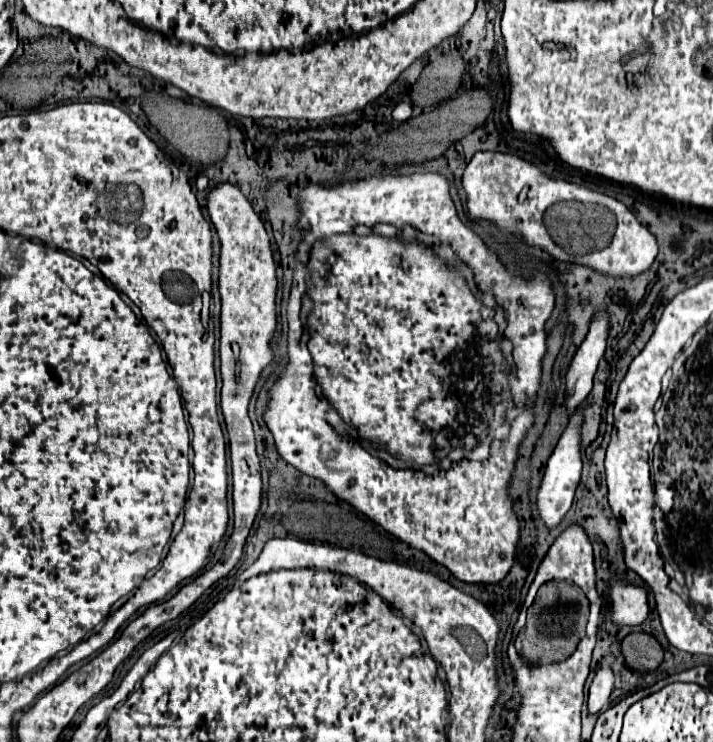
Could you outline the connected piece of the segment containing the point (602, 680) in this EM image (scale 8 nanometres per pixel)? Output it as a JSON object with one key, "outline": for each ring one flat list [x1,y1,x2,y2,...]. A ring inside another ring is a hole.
{"outline":[[601,666,601,668,597,670,593,682,591,682,591,688,589,688,587,708,589,708,591,714,599,712,599,710,607,704,611,692,613,692,613,682,615,682,613,670,611,670,609,666]]}

